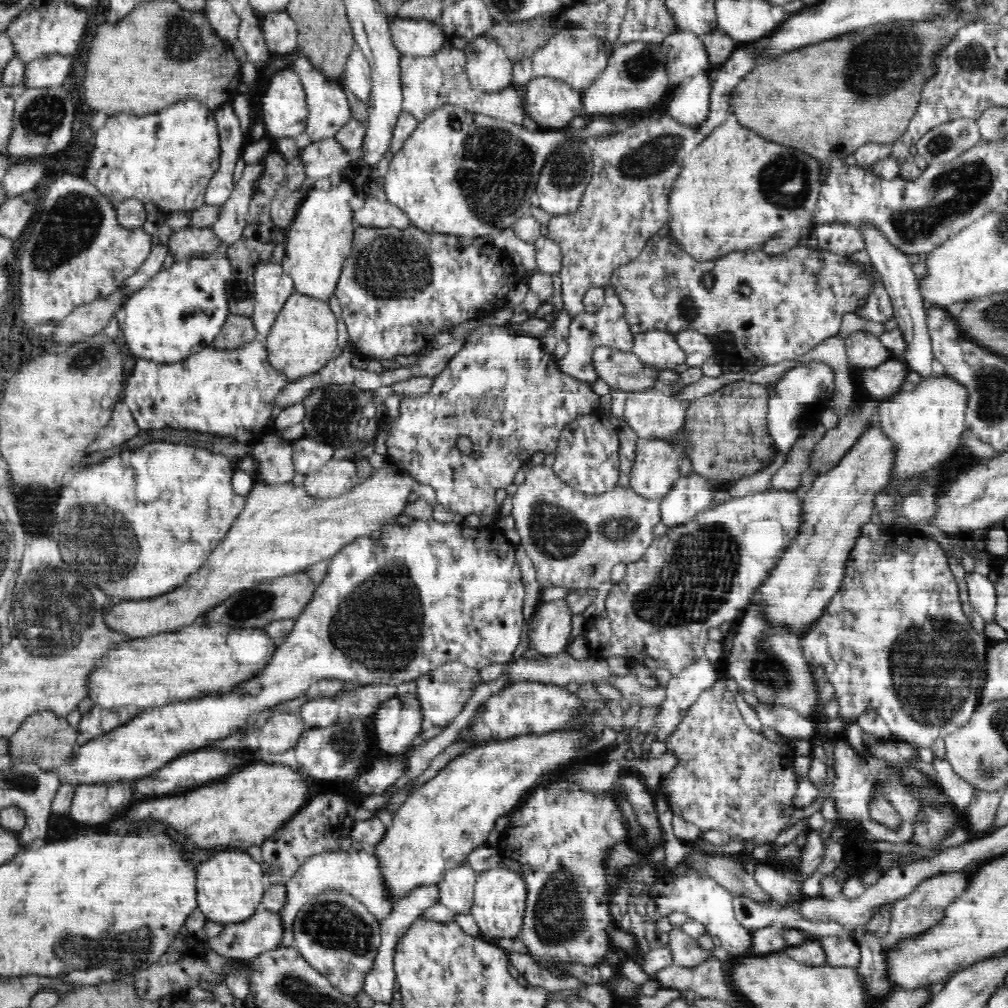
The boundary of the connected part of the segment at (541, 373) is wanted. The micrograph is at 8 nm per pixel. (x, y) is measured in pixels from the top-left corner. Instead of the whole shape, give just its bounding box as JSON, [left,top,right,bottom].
[382,324,599,527]

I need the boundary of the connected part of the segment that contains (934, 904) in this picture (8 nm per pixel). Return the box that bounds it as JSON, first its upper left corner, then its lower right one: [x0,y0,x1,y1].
[887,873,968,942]

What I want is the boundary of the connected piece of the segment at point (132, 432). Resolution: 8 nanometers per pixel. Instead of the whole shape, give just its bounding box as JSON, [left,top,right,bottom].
[90,402,140,452]

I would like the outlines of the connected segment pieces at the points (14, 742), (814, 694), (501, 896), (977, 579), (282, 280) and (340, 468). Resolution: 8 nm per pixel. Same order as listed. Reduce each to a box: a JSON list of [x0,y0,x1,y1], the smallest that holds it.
[[10,711,77,771],[727,595,819,718],[471,862,528,937],[966,573,997,626],[251,263,294,340],[304,459,360,498]]

